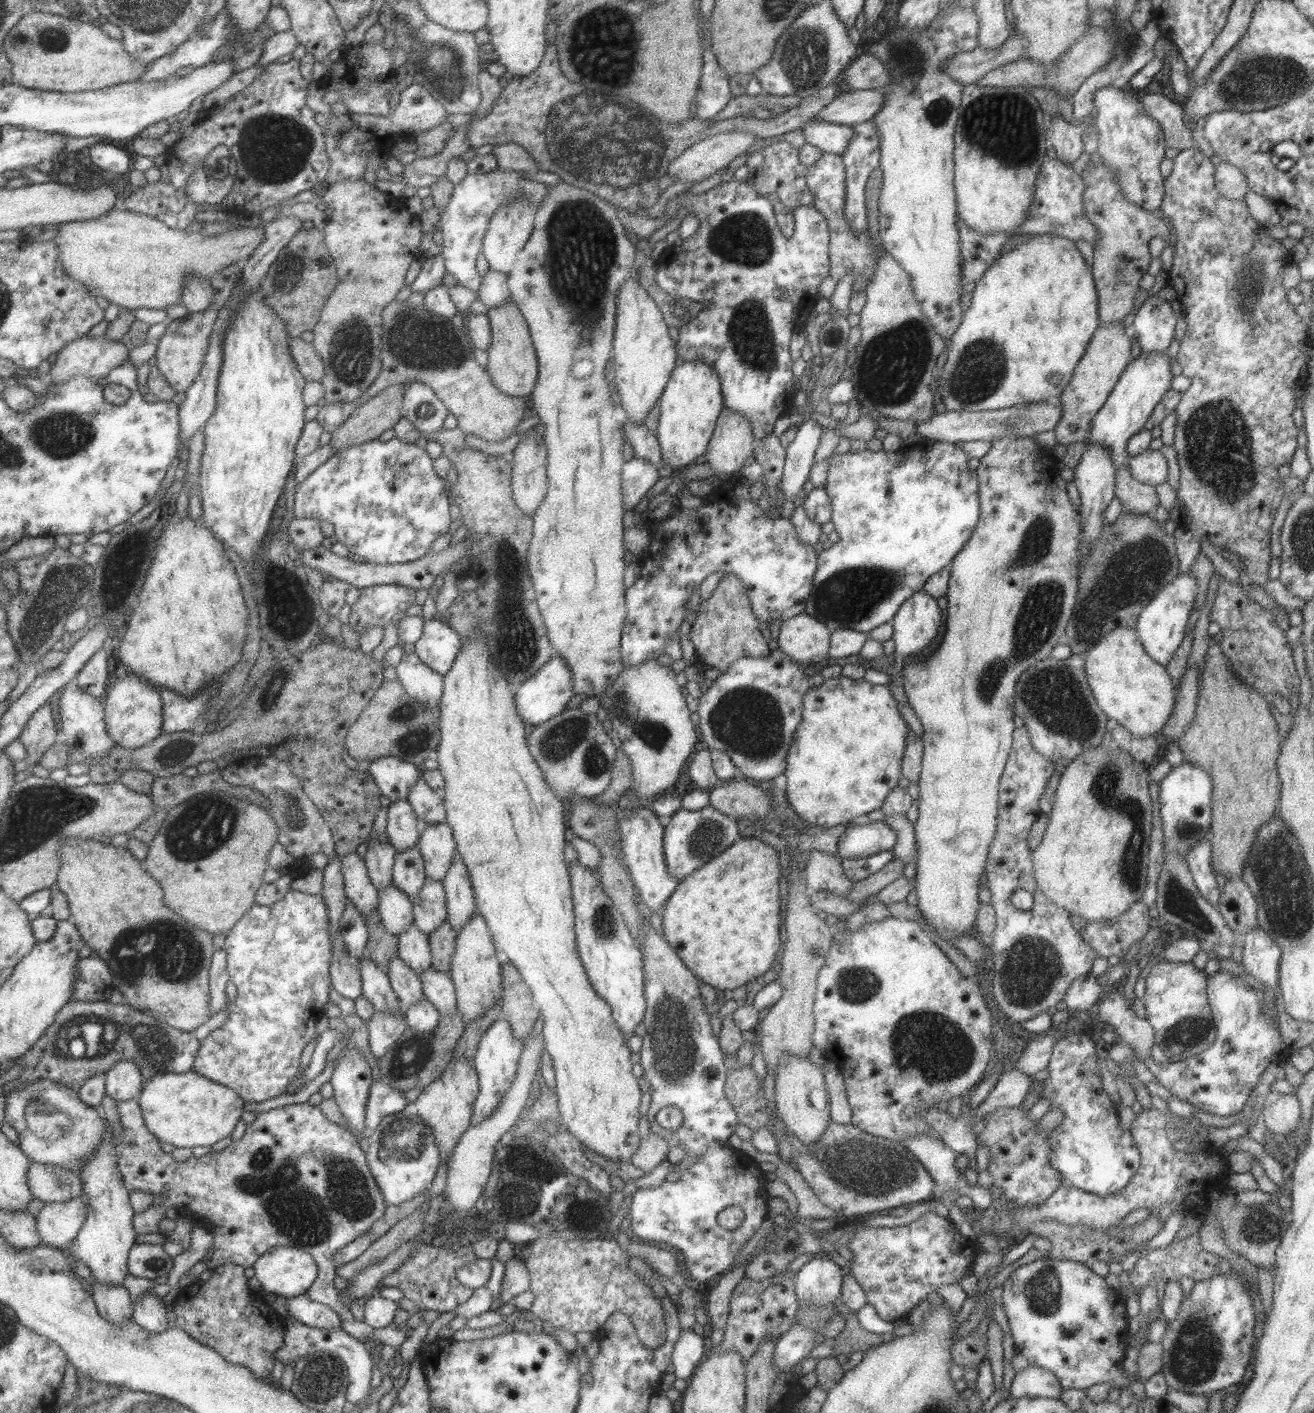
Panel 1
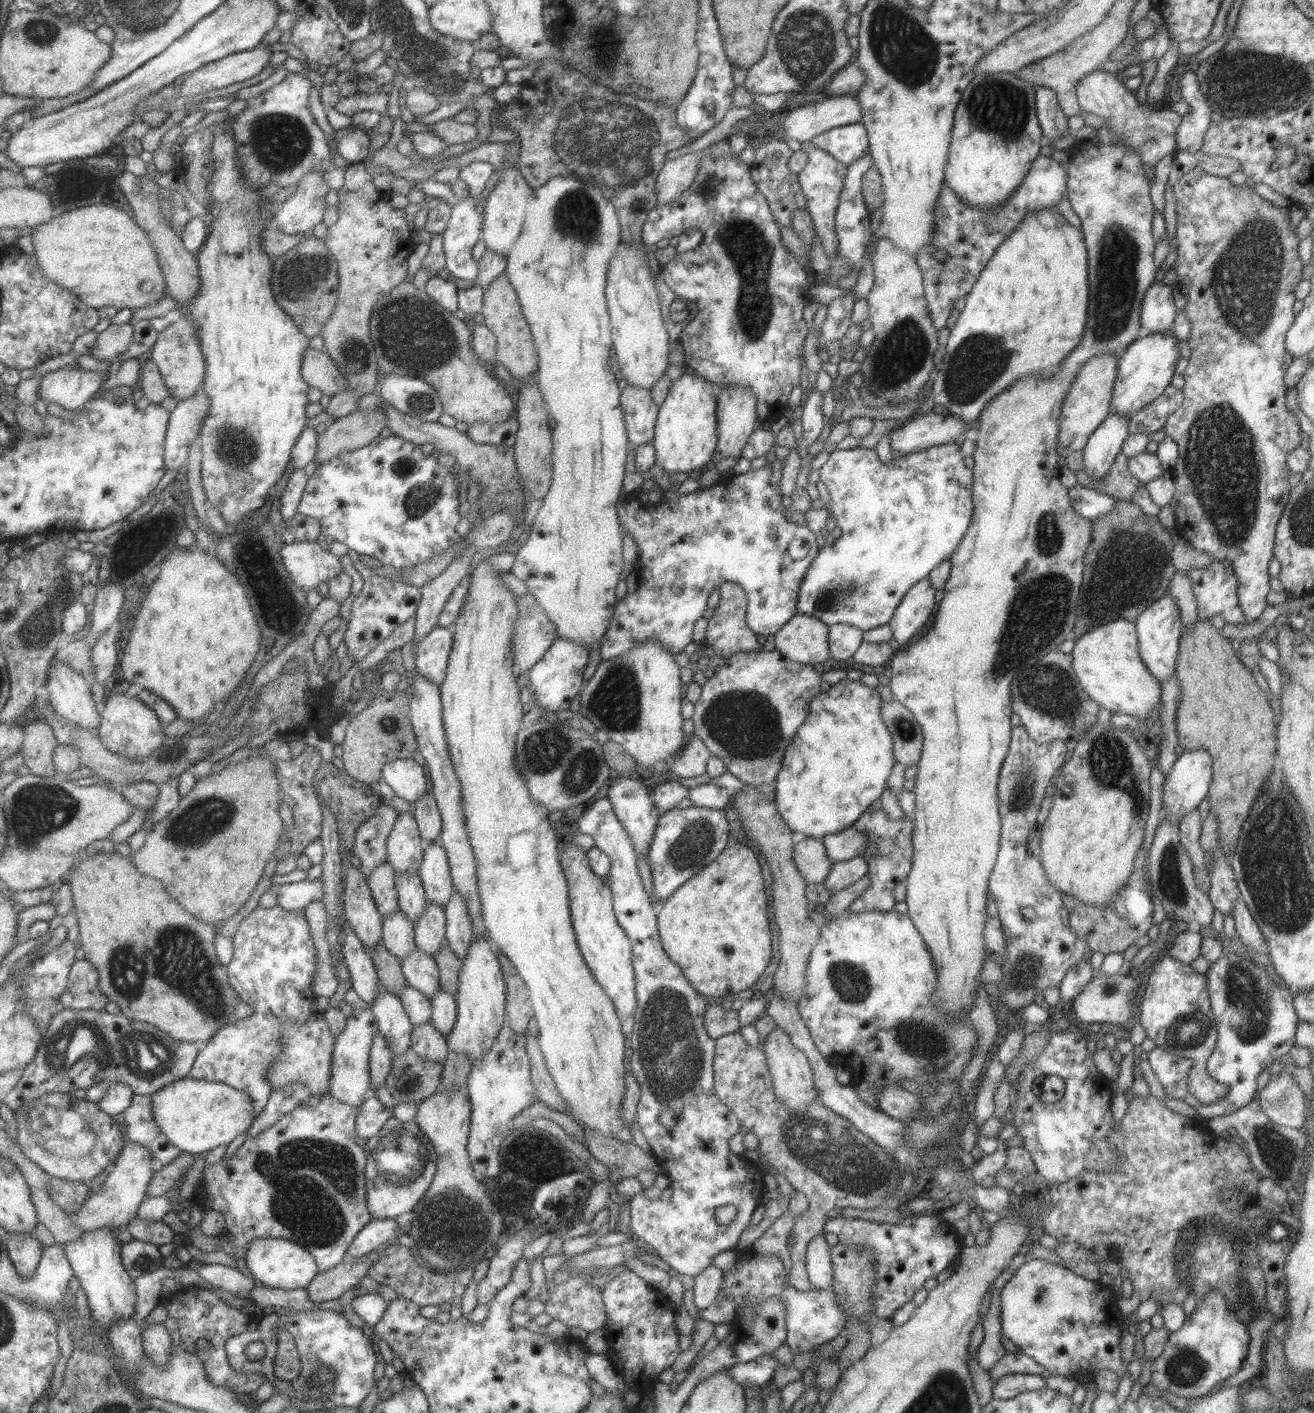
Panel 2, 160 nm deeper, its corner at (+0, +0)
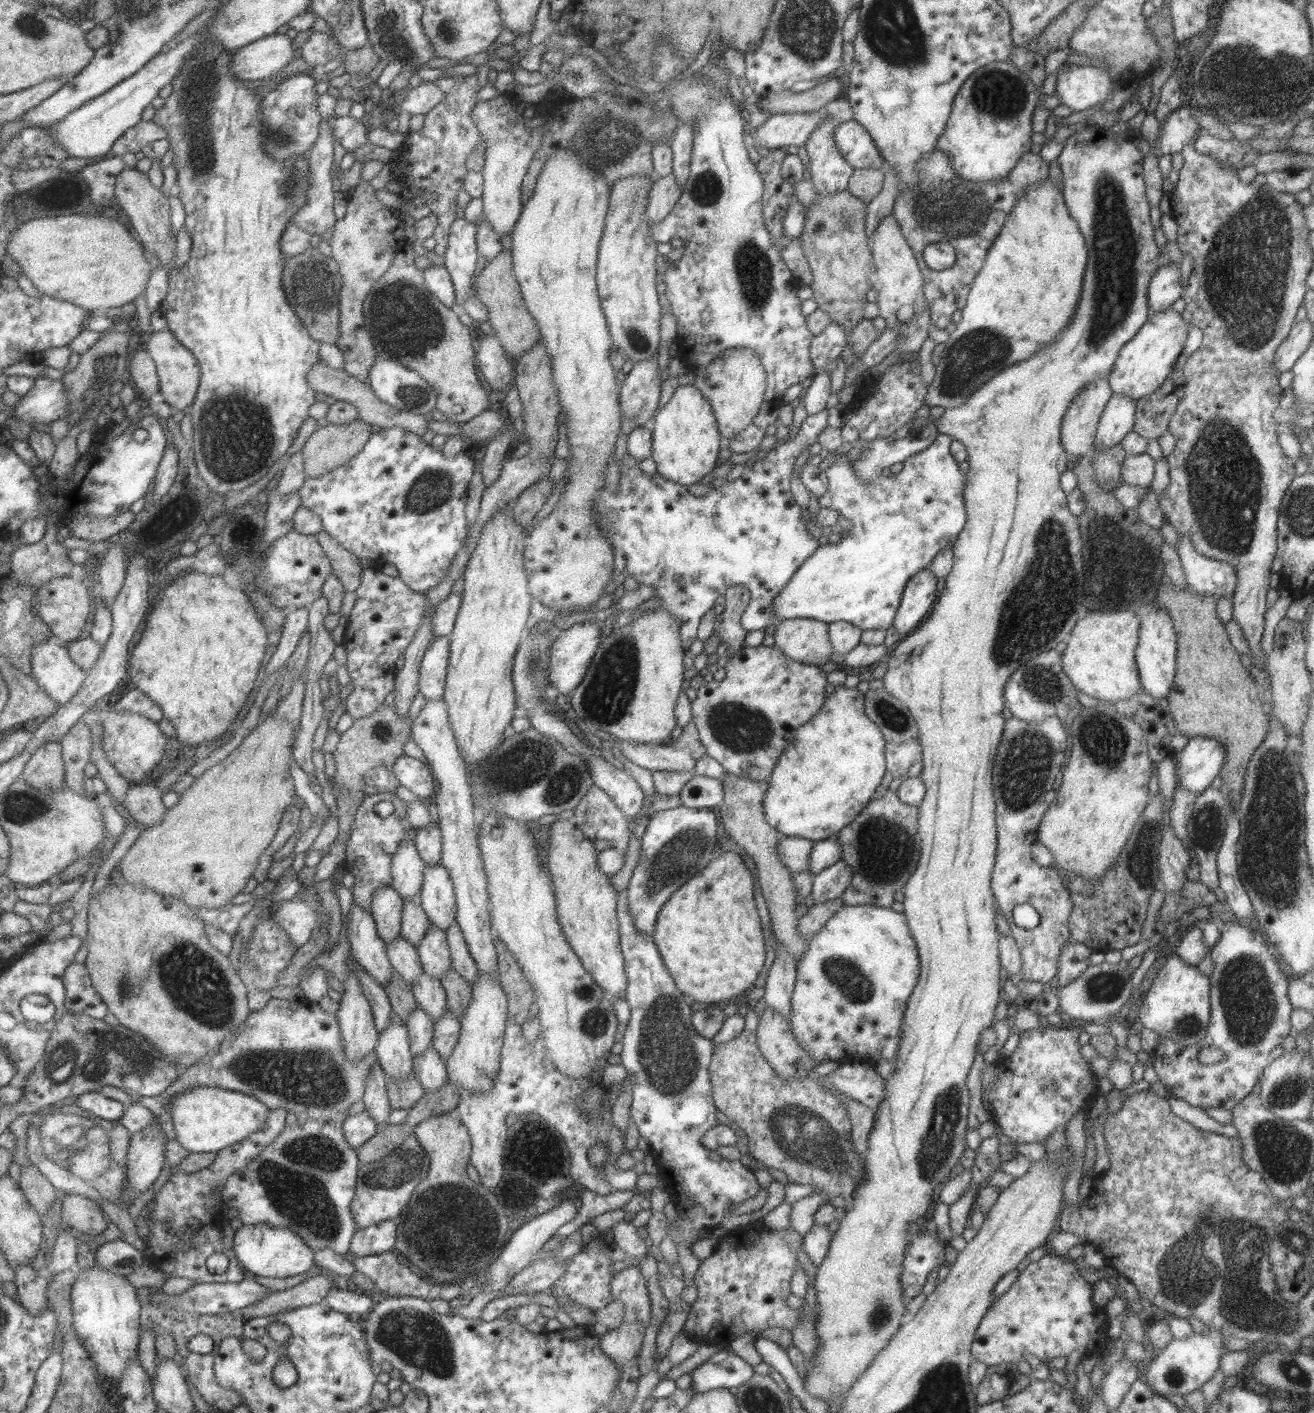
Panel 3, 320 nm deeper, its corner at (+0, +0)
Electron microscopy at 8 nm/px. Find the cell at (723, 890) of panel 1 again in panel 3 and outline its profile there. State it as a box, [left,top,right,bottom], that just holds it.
[652,851,763,1006]

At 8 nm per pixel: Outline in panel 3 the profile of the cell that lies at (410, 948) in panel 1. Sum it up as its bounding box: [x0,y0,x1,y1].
[410,972,448,1022]

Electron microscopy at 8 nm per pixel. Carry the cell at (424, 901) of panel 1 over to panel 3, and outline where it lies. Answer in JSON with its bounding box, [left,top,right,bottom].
[416,926,451,979]

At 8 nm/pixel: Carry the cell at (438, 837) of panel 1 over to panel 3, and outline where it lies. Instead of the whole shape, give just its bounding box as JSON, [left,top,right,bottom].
[418,863,456,930]

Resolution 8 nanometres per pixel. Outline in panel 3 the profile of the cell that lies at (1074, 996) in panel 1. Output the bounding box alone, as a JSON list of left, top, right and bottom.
[1056,941,1092,985]

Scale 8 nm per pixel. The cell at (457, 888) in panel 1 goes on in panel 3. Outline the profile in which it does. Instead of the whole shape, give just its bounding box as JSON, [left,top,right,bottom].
[445,921,478,986]

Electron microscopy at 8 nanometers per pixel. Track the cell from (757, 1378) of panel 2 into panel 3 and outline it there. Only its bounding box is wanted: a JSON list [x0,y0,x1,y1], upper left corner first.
[690,1348,752,1394]

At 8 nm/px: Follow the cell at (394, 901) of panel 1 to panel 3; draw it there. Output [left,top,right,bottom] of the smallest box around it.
[386,936,422,987]

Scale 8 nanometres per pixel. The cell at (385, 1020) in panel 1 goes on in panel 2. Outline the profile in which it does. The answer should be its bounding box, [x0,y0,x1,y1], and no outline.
[368,1032,392,1096]

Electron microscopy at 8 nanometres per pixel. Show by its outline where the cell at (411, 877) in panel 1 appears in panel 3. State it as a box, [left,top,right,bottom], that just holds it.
[399,899,430,947]

